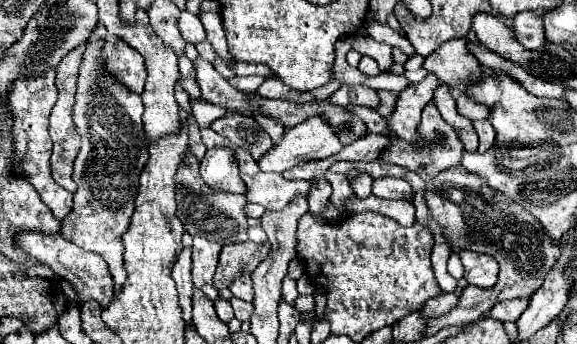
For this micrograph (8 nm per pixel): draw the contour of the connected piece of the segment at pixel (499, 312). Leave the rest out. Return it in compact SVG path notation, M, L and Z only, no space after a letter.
M516 298L516 300L506 300L502 304L496 304L490 312L486 312L485 317L496 318L502 322L516 322L520 318L520 314L526 310L528 306L528 298Z

